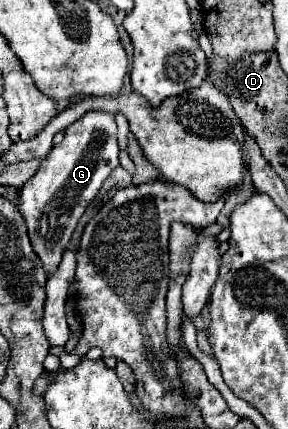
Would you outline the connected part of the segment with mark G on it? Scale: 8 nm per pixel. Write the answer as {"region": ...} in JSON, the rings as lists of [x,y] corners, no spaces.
{"region":[[[90,111],[66,127],[62,143],[50,149],[50,153],[40,161],[38,171],[24,183],[18,201],[20,215],[28,225],[30,243],[48,273],[58,269],[78,219],[86,211],[88,203],[96,197],[104,179],[120,165],[118,153],[114,115]]]}

